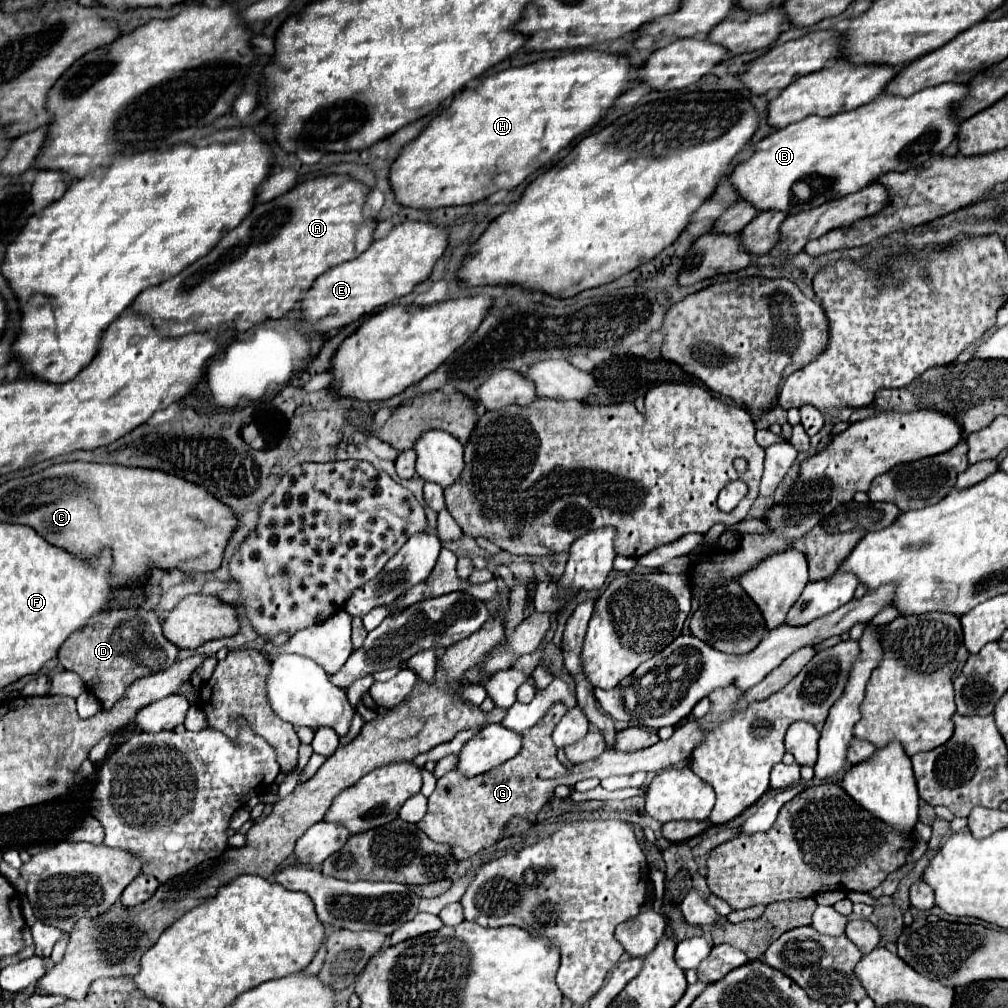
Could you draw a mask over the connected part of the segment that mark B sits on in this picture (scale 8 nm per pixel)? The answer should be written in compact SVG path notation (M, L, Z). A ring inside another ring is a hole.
M940 84L934 88L924 88L922 92L916 92L908 98L900 96L888 96L880 94L872 102L852 110L852 112L840 112L828 118L820 116L808 116L802 122L790 124L782 130L776 130L754 144L754 152L748 160L740 162L732 174L730 184L736 190L736 194L750 202L756 210L780 210L784 214L798 214L810 208L816 208L828 200L852 194L856 190L862 190L864 186L872 184L880 174L886 172L906 172L922 162L926 162L932 156L940 156L940 152L954 140L958 122L954 118L954 102L962 100L968 92L966 84ZM796 182L806 182L810 186L810 198L798 200L792 192L792 186Z

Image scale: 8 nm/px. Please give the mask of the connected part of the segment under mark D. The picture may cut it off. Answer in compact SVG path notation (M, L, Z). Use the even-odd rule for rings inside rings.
M148 608L102 612L90 618L82 630L74 632L58 652L60 664L84 680L86 688L96 694L104 710L110 710L136 678L150 676L172 666L176 656L178 646L168 642L162 634L162 618ZM126 650L140 650L140 660Z

